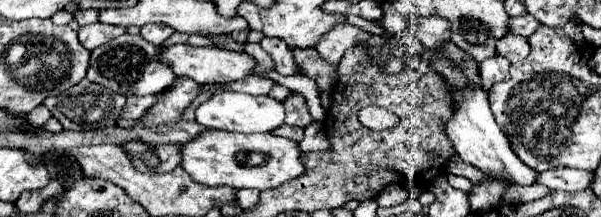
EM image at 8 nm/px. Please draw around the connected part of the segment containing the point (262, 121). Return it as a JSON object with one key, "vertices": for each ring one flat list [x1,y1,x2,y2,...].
{"vertices":[[224,91,208,101,204,101,196,109,196,121,208,129,220,129,220,131,234,131,234,133,266,133,274,131,284,123,284,109,282,103,268,97,268,95,246,95,246,93,232,93]]}

